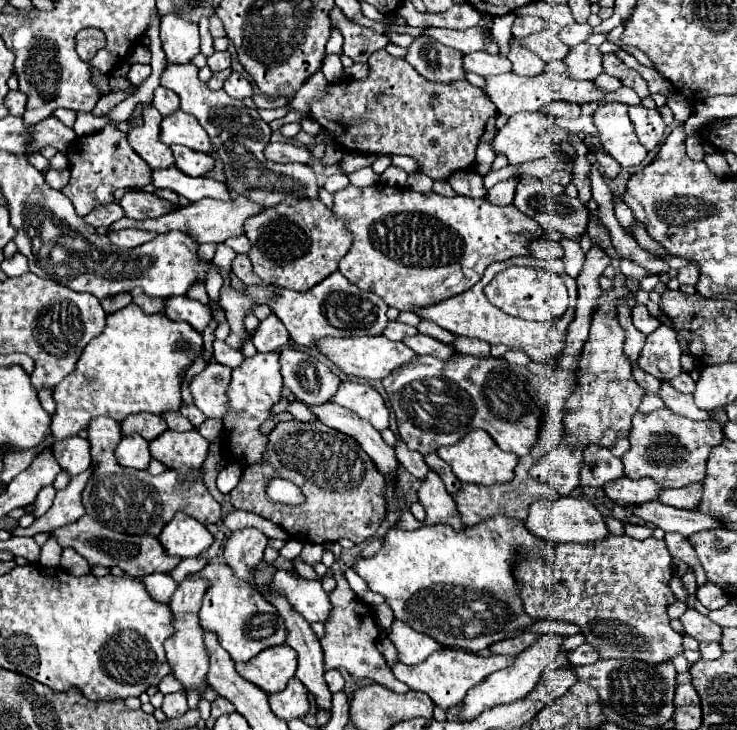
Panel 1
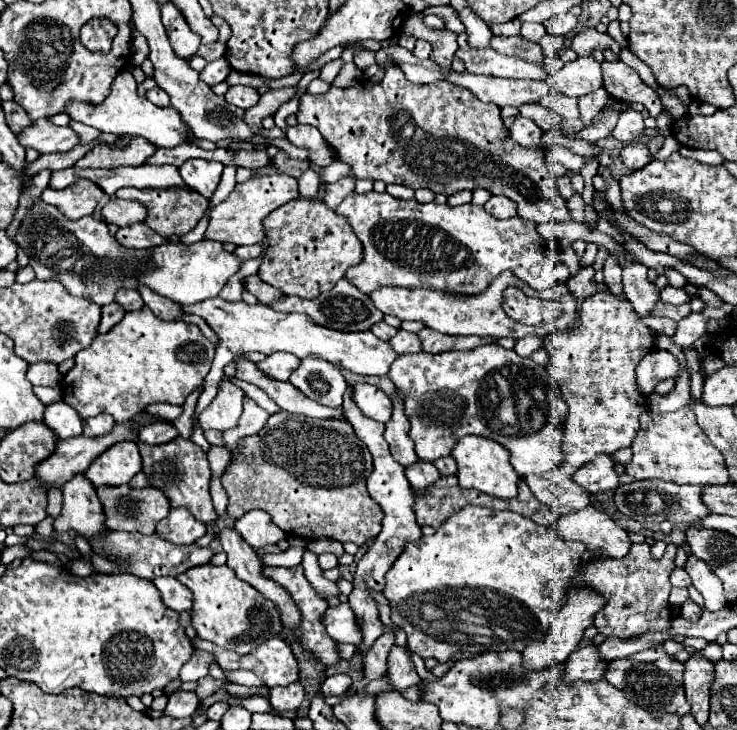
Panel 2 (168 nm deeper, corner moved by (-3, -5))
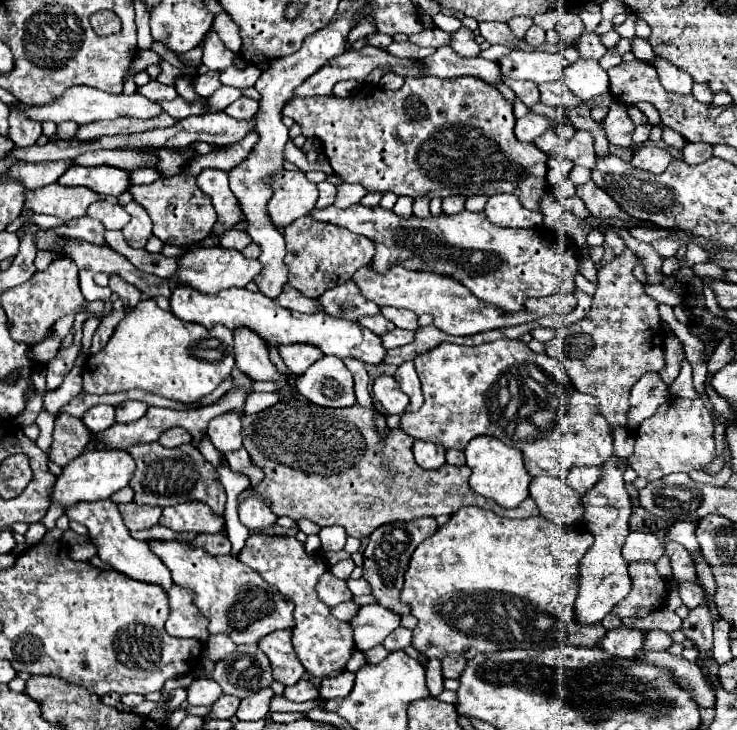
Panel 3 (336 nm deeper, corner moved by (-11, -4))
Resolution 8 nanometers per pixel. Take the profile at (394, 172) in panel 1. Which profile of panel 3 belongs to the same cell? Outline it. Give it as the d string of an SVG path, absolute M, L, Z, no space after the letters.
M400 196L392 210L400 217L409 217L412 215L413 202L414 200L411 197Z

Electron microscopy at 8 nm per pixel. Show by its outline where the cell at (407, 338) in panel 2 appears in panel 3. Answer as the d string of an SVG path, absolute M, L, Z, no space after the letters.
M393 329L385 335L381 335L381 341L383 341L385 349L395 349L395 347L407 345L407 343L411 343L411 339L415 339L415 333L407 331L407 329Z

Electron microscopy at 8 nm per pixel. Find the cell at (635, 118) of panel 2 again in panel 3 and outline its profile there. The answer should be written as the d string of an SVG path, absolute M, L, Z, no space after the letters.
M611 103L609 113L605 117L603 129L607 133L607 139L611 145L617 147L629 147L633 143L633 129L635 123L629 119L629 115L625 113L625 105L623 103Z

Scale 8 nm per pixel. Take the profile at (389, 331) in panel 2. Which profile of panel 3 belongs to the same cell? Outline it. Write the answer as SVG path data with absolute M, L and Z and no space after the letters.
M383 315L365 317L365 319L359 319L359 323L361 323L363 327L367 327L367 329L371 329L375 335L383 335L383 333L395 329L395 325L393 325L389 319L385 319Z

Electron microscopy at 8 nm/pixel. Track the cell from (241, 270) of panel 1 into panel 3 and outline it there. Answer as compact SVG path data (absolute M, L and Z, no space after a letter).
M287 283L283 285L283 291L275 299L275 303L283 305L285 309L293 309L293 311L301 311L301 313L317 313L319 311L319 305L315 303L315 299L301 295L297 289L293 289Z

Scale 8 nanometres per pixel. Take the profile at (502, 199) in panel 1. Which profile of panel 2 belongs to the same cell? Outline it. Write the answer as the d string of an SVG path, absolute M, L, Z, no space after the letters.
M491 196L483 208L487 214L491 214L497 220L507 220L517 216L517 204L507 196Z

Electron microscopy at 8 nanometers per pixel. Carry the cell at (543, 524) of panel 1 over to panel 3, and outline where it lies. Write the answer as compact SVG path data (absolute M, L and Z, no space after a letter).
M629 531L623 545L623 557L627 561L647 559L655 563L663 553L665 553L663 543L659 543L653 533L645 533L645 531Z

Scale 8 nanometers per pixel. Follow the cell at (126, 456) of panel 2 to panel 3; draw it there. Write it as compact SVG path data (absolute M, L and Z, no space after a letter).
M87 449L83 455L73 459L63 467L63 475L57 477L51 499L61 503L63 507L69 507L77 501L99 501L107 499L119 489L127 487L131 481L131 475L135 473L135 459L131 459L129 451L115 449L115 451L93 451Z

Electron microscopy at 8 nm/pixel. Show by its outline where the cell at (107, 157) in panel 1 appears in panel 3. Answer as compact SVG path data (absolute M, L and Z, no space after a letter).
M51 183L37 191L25 191L25 207L33 213L53 215L63 221L71 221L87 215L87 207L101 197L87 187L63 187L59 183Z

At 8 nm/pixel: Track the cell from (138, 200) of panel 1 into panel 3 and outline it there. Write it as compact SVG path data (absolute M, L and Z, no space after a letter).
M107 199L93 203L87 209L87 215L93 219L99 219L107 229L123 229L131 221L131 215L125 211L121 203L111 203Z

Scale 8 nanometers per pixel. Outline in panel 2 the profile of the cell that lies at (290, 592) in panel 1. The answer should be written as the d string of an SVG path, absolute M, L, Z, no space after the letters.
M339 604L335 608L327 608L327 612L323 616L323 624L327 628L327 634L337 642L347 642L353 646L359 646L363 642L363 632L361 632L355 612L349 608L349 604Z

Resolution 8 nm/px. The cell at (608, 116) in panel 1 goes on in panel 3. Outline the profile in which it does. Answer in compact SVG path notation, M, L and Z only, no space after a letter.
M643 143L635 149L631 165L649 173L663 173L663 169L669 165L671 161L671 153L659 145L653 143Z

